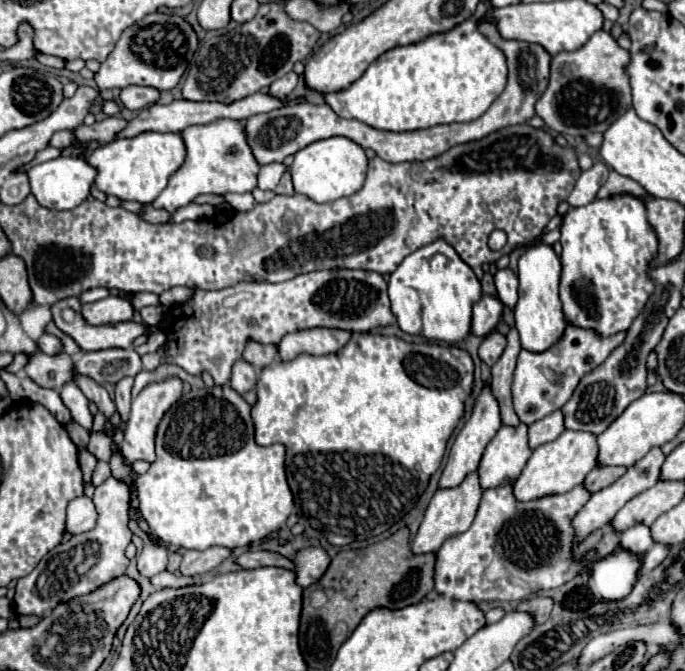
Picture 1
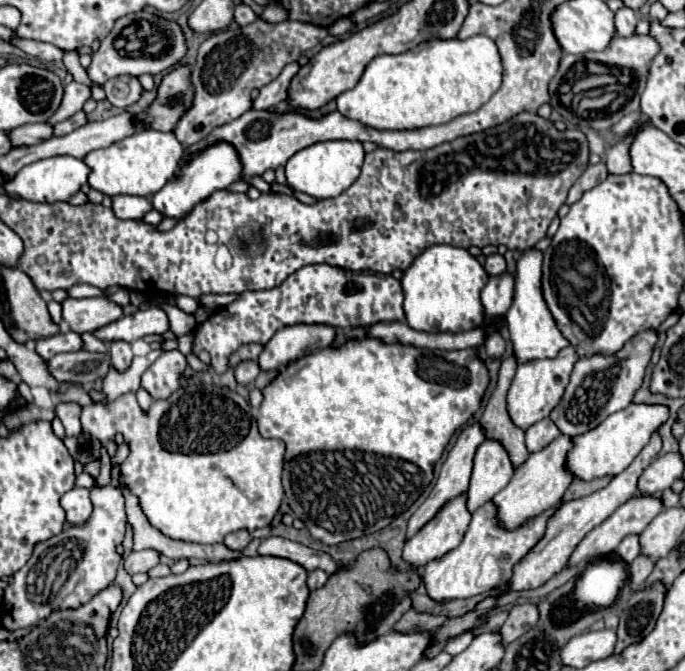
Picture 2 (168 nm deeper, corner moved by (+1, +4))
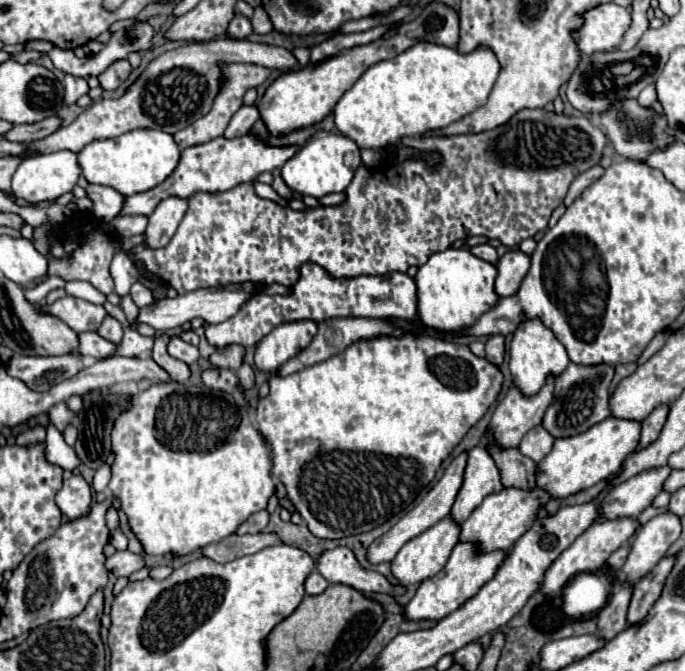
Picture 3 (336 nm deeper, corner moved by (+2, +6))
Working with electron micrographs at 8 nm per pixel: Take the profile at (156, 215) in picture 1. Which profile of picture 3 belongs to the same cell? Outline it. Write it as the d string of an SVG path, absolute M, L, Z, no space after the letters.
M89 184L87 186L87 196L93 200L93 214L101 222L111 222L121 214L121 208L125 204L125 196L119 192L113 192L113 188Z

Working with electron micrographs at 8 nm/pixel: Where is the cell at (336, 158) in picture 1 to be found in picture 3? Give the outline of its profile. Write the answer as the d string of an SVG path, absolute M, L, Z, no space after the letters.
M317 132L313 138L309 138L293 158L289 158L283 168L281 168L281 176L285 180L285 184L295 190L297 194L307 194L307 196L315 196L321 198L325 194L333 194L333 192L343 192L349 182L353 180L355 170L361 164L361 156L359 156L359 146L343 136L343 134L335 134L335 132Z

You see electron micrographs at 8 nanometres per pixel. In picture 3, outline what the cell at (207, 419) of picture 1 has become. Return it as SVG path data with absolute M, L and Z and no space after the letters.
M181 382L153 384L149 390L133 394L133 400L129 400L129 412L121 412L121 416L117 416L117 424L113 424L113 432L111 432L111 442L113 442L115 462L111 464L113 476L109 482L109 490L121 502L123 512L129 516L129 526L137 534L137 538L143 544L147 554L183 556L183 554L195 552L207 544L223 540L225 536L233 534L239 528L239 524L243 524L251 514L265 510L269 498L275 494L275 484L271 478L271 468L273 468L271 448L269 448L267 440L261 436L261 432L253 426L245 404L227 392L215 392L205 386L191 386L191 384L181 384Z

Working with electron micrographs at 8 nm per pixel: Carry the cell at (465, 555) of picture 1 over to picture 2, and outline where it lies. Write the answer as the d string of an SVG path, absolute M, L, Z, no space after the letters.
M492 502L480 506L474 514L472 514L472 522L464 534L464 540L460 542L458 548L450 550L446 556L442 556L440 560L430 562L424 568L424 586L426 592L432 600L436 602L444 602L444 600L456 600L456 598L470 598L476 594L482 594L484 590L478 586L478 574L480 574L480 564L484 560L484 556L494 556L500 562L502 568L502 576L510 578L514 564L526 556L526 552L534 546L534 542L538 542L538 538L542 538L544 530L546 530L546 518L550 518L550 514L554 514L556 508L546 510L544 514L540 514L538 518L528 520L522 528L518 530L504 530L498 526L496 522L496 506Z

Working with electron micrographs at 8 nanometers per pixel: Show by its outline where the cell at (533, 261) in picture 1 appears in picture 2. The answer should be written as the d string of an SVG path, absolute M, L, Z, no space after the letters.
M526 250L516 266L516 290L514 302L506 312L506 324L510 330L510 340L514 346L514 356L518 364L526 364L532 360L556 358L562 348L568 346L562 332L554 326L554 318L550 318L550 310L546 310L546 302L542 302L540 290L540 276L542 276L542 252Z

